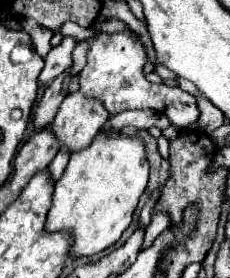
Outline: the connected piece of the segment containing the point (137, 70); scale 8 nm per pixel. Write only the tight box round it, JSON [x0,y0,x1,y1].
[80,32,198,130]

